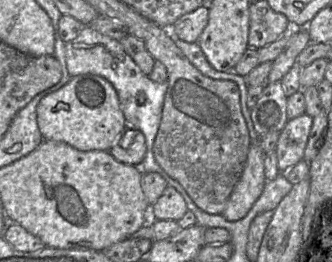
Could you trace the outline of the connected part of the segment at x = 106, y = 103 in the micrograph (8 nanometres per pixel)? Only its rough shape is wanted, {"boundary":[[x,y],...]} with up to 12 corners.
{"boundary":[[71,77],[37,106],[44,140],[109,151],[126,127],[115,88]]}

